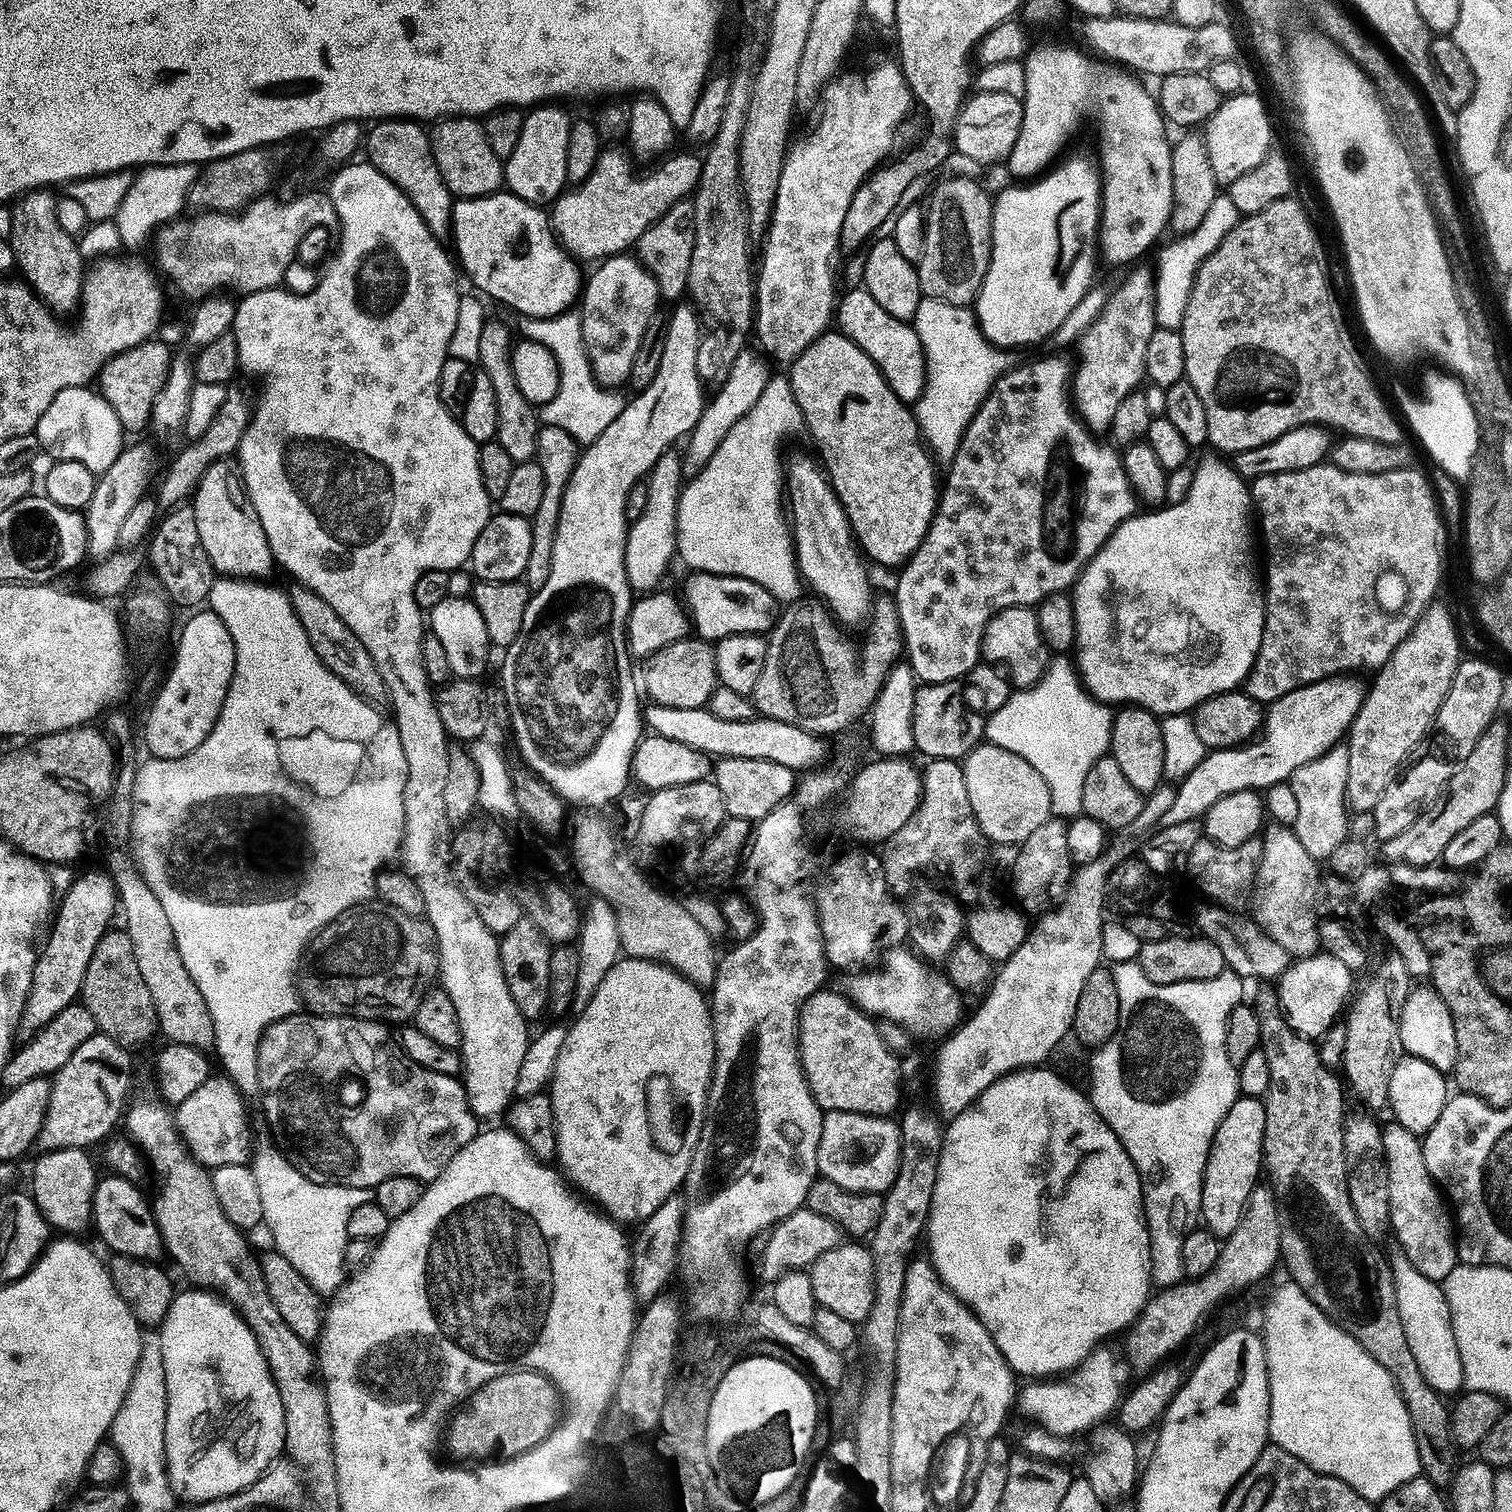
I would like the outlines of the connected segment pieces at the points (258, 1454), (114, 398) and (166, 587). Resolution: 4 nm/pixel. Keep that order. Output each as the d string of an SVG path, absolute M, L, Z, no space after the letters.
M207 1290L191 1291L177 1295L170 1323L159 1329L158 1339L166 1362L168 1477L177 1497L195 1506L240 1495L281 1459L284 1407L260 1343L239 1311L219 1295Z
M153 338L145 344L134 346L134 350L118 354L100 371L98 391L106 402L110 402L114 414L118 414L118 422L122 422L125 433L140 432L151 425L155 403L166 386L173 359L174 352L171 352L160 338Z
M184 506L179 510L167 513L159 521L158 527L147 545L147 550L146 560L147 563L148 560L152 563L152 572L156 575L157 580L155 583L177 609L192 608L188 610L196 610L207 605L210 590L214 590L218 574L202 546L202 538L198 538L196 516L192 513L191 507Z

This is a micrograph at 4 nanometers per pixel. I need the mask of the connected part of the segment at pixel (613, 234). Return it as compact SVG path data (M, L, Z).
M601 151L596 173L583 184L565 191L551 209L552 228L569 256L577 261L603 262L610 256L635 249L650 226L657 224L674 206L689 199L700 186L704 161L699 155L669 155L656 166L661 168L639 176L632 165L633 157L625 152Z

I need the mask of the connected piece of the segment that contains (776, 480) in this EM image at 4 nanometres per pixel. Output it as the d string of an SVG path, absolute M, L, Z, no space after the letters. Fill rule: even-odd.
M773 375L765 388L765 392L760 399L758 399L758 404L754 406L749 415L737 422L737 424L729 430L729 433L723 440L721 446L719 446L716 454L714 454L712 460L706 465L705 470L694 479L691 479L683 487L680 493L677 514L677 542L679 544L678 556L680 560L681 558L684 559L698 574L740 577L746 578L748 581L756 582L758 586L762 586L764 590L768 590L770 594L773 594L774 598L779 600L781 605L784 606L797 603L797 601L805 595L806 585L801 577L800 567L796 564L796 549L792 538L792 530L786 523L786 472L782 464L780 468L780 443L783 442L786 436L796 436L799 432L803 433L805 428L804 415L796 401L791 379L789 379L787 375Z

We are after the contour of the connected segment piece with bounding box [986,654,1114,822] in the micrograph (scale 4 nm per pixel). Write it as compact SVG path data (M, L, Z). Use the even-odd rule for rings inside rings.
M1060 654L1035 686L1013 691L1010 702L987 717L986 740L1026 758L1042 774L1042 782L1050 786L1053 817L1071 822L1084 815L1082 790L1086 774L1112 751L1113 719L1113 709L1088 693L1075 663Z

